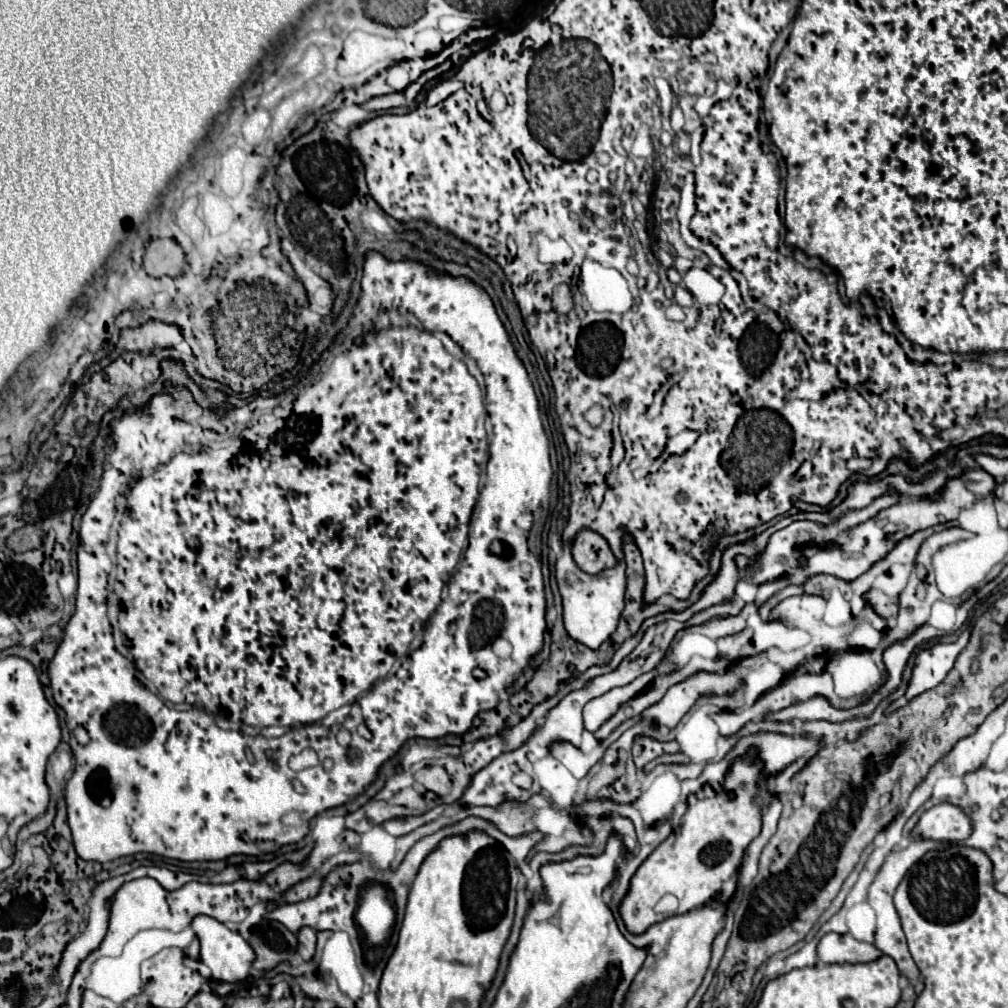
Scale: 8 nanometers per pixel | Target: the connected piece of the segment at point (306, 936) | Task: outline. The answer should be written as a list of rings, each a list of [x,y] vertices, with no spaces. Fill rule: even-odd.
[[[304,926],[304,928],[298,930],[296,938],[298,938],[298,954],[304,960],[310,960],[314,956],[314,948],[316,948],[316,934],[314,934],[314,930]]]

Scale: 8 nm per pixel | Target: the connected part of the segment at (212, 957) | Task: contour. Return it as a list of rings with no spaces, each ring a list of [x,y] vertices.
[[[196,916],[190,924],[190,928],[194,930],[194,934],[200,940],[200,960],[210,968],[212,978],[220,980],[220,982],[240,982],[246,980],[250,974],[250,966],[254,960],[254,950],[250,948],[250,944],[238,934],[228,930],[222,922],[210,918],[210,916]]]

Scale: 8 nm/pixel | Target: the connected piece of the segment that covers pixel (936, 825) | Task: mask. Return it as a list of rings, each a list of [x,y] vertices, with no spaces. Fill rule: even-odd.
[[[942,802],[922,814],[918,826],[914,828],[914,834],[932,840],[960,842],[972,834],[972,822],[960,806]]]

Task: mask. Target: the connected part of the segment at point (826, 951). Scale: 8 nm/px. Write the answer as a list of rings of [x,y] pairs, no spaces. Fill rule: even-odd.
[[[830,932],[820,938],[816,954],[818,954],[818,960],[824,964],[830,964],[830,962],[870,962],[870,960],[882,956],[876,946],[858,942],[850,934],[836,934],[836,932]]]

